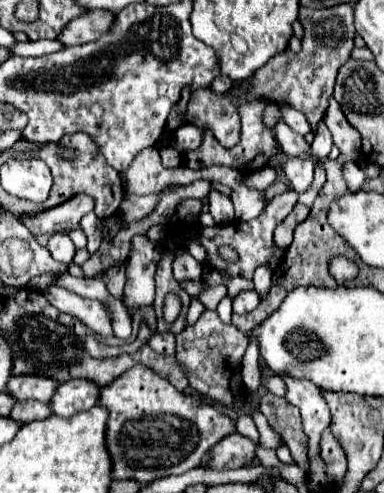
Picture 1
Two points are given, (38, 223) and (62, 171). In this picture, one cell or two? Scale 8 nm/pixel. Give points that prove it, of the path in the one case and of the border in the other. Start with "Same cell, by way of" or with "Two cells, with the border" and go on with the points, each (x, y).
Two cells, with the border (18, 217), (20, 215), (33, 215), (46, 209), (54, 208), (80, 193), (88, 194), (93, 198), (95, 201), (94, 211)

